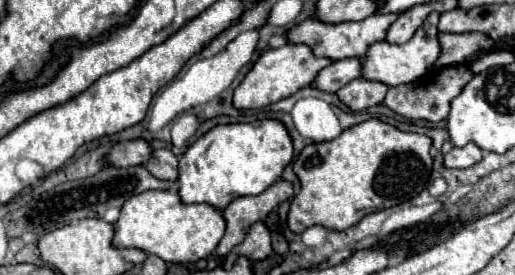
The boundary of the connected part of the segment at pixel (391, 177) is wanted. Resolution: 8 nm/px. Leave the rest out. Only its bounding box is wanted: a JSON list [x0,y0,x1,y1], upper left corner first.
[287,119,433,233]

